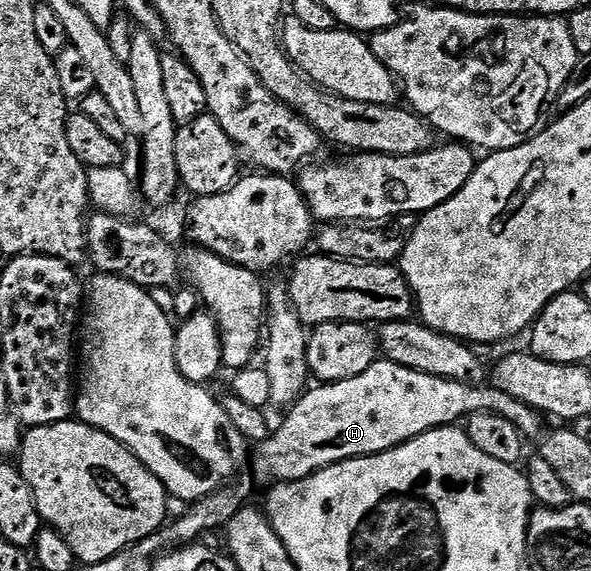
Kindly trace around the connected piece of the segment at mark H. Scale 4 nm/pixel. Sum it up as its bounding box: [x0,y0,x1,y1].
[252,360,542,488]

